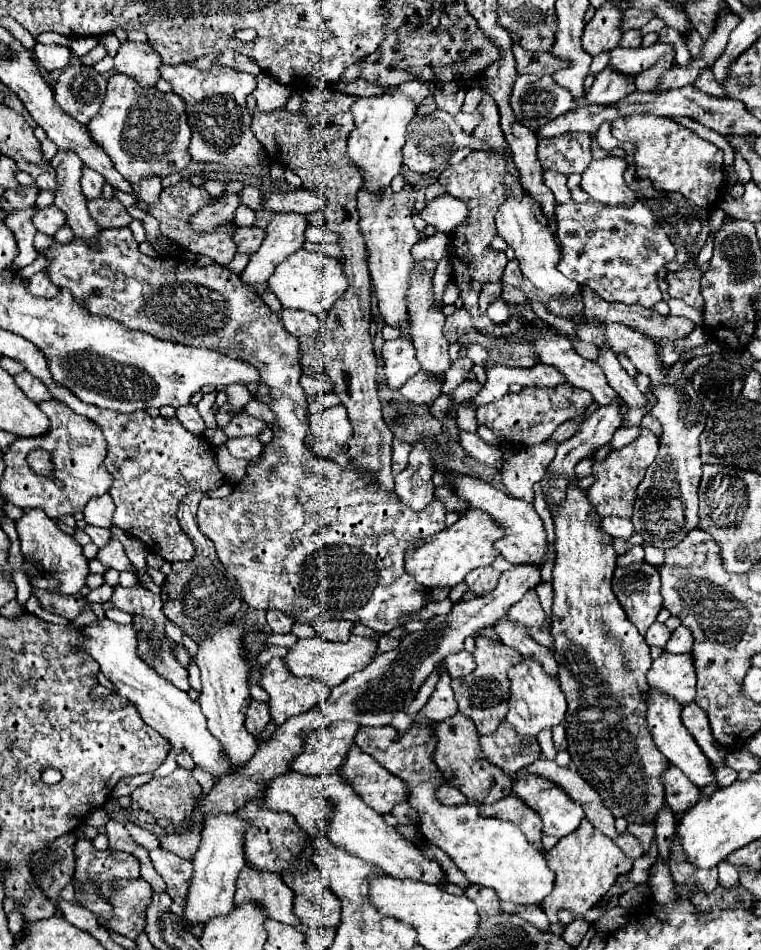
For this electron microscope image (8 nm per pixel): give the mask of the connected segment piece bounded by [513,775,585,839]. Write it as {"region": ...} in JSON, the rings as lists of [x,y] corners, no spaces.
{"region":[[[539,775],[515,779],[513,793],[543,819],[545,835],[561,839],[575,831],[585,817],[581,805],[573,803],[573,799],[569,799],[569,795],[565,795],[551,779]]]}

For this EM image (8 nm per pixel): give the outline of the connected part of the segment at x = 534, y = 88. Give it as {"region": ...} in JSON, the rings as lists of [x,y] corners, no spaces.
{"region":[[[519,75],[511,93],[511,107],[519,121],[531,131],[547,125],[575,107],[575,97],[549,75]]]}

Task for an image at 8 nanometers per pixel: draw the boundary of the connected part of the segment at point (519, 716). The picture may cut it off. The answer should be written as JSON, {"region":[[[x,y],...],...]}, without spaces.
{"region":[[[521,655],[521,661],[515,663],[509,669],[509,679],[511,679],[511,697],[509,697],[509,711],[507,711],[507,721],[517,729],[521,735],[537,735],[543,729],[551,729],[553,725],[561,723],[567,711],[565,695],[559,689],[557,677],[551,677],[543,671],[541,663],[537,659]]]}

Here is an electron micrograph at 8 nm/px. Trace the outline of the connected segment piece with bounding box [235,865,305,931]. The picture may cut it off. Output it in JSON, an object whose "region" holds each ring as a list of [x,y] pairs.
{"region":[[[245,865],[237,877],[235,903],[241,905],[245,901],[255,901],[265,907],[271,919],[295,925],[305,931],[305,927],[297,923],[293,915],[293,891],[283,883],[279,873],[253,871],[253,867]]]}

